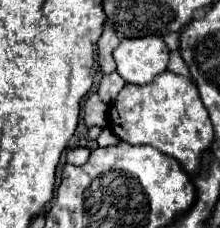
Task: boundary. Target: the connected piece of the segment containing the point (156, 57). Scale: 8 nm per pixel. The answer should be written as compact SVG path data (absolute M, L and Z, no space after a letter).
M147 35L123 39L113 51L113 59L117 63L117 73L125 79L125 83L145 85L167 69L169 51L161 37Z

